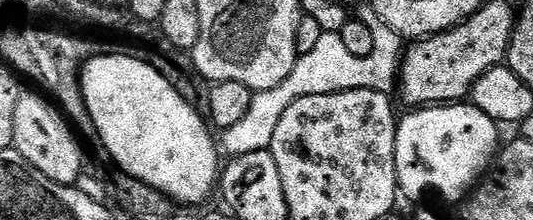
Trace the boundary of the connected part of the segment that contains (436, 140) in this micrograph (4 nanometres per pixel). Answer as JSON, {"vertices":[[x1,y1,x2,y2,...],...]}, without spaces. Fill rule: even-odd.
{"vertices":[[471,102,424,106,406,114,404,120,402,117,398,121,395,155,400,193,405,197,436,192,447,200,459,200,463,195,464,199,480,183,500,151,500,125]]}

